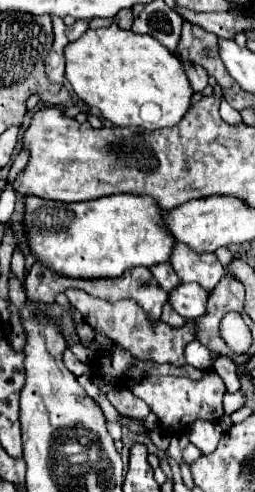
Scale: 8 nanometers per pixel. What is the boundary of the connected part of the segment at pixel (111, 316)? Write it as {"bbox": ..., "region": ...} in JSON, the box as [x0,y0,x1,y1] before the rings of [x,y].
{"bbox":[65,289,195,365],"region":[[[69,289],[65,293],[71,301],[71,305],[87,315],[87,323],[97,329],[103,331],[107,337],[111,337],[115,343],[119,343],[121,347],[125,347],[127,351],[131,351],[137,359],[141,361],[157,361],[157,363],[173,363],[173,365],[183,365],[185,357],[183,357],[183,349],[189,341],[195,339],[195,333],[191,333],[191,321],[185,323],[185,327],[179,329],[171,329],[169,325],[163,325],[161,321],[157,325],[149,323],[145,313],[139,309],[139,305],[135,305],[135,301],[117,301],[117,303],[107,303],[103,299],[95,299],[89,297],[83,291],[75,291]]]}

